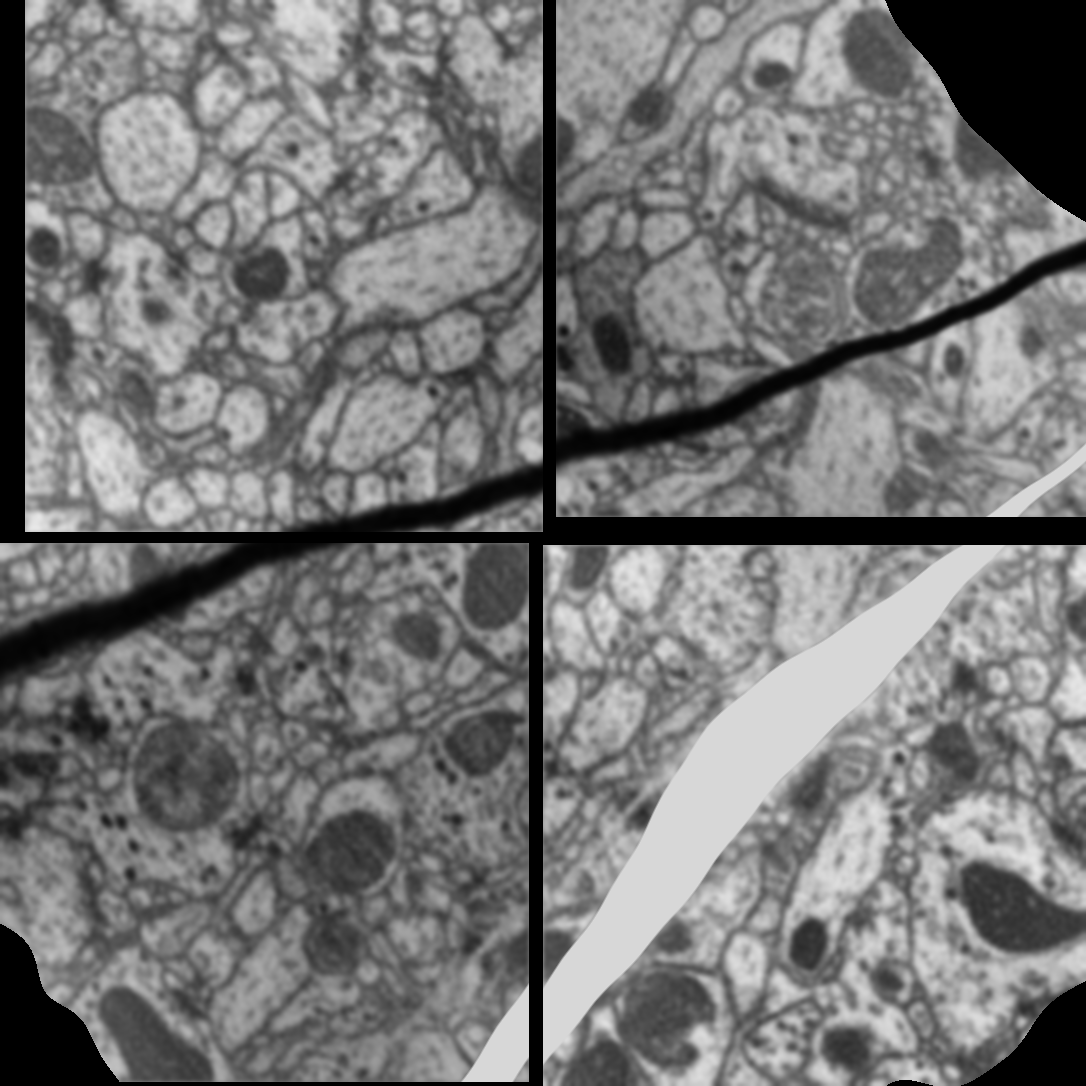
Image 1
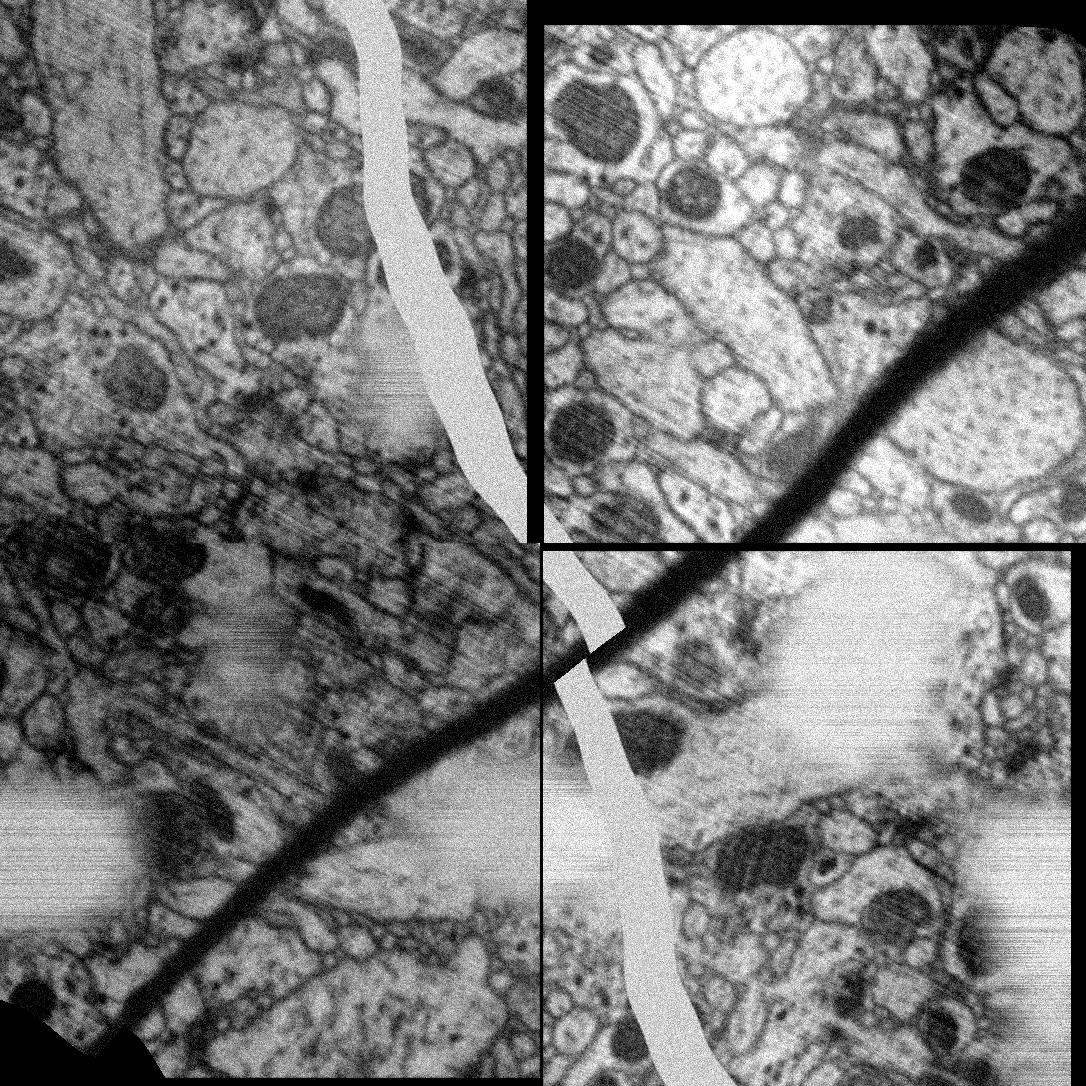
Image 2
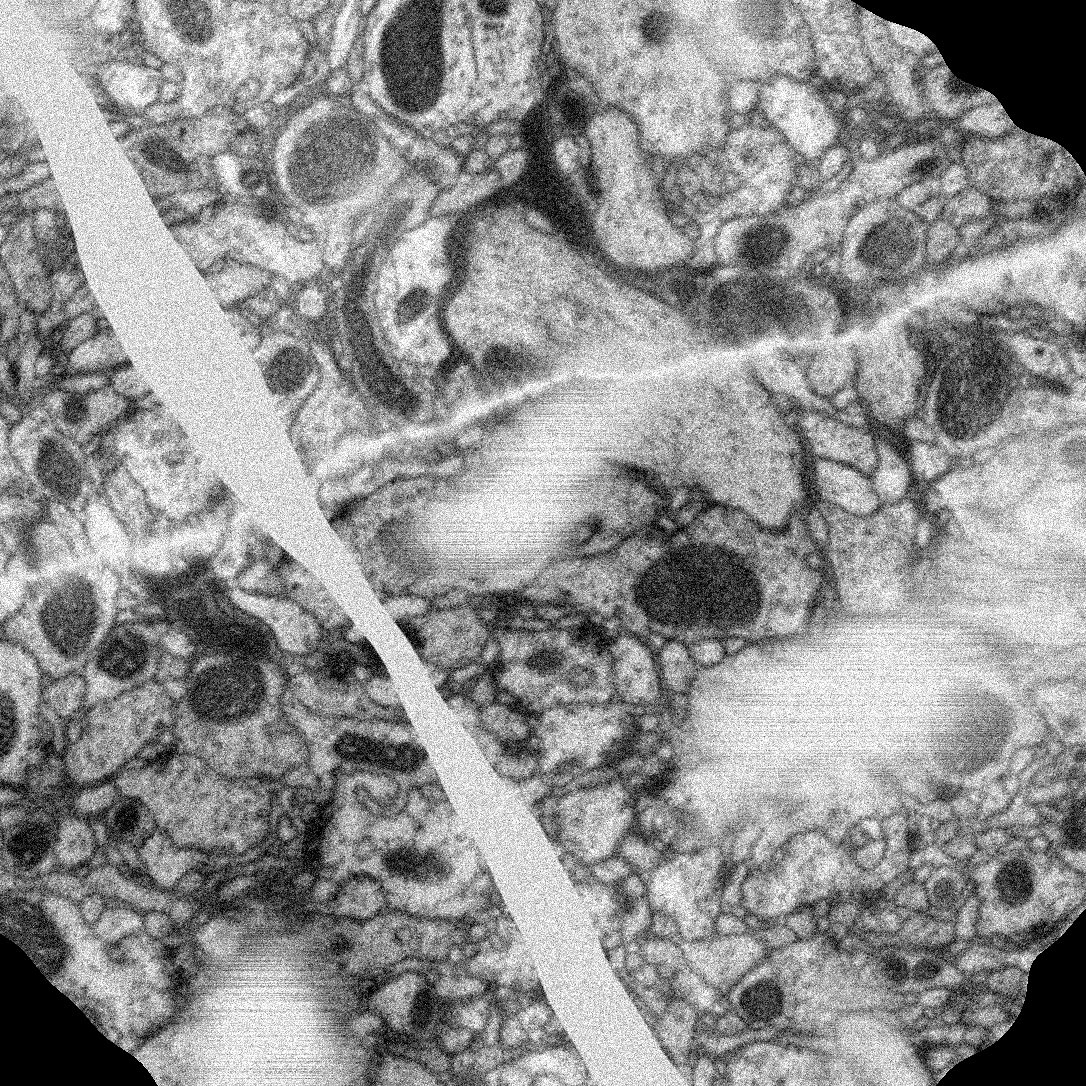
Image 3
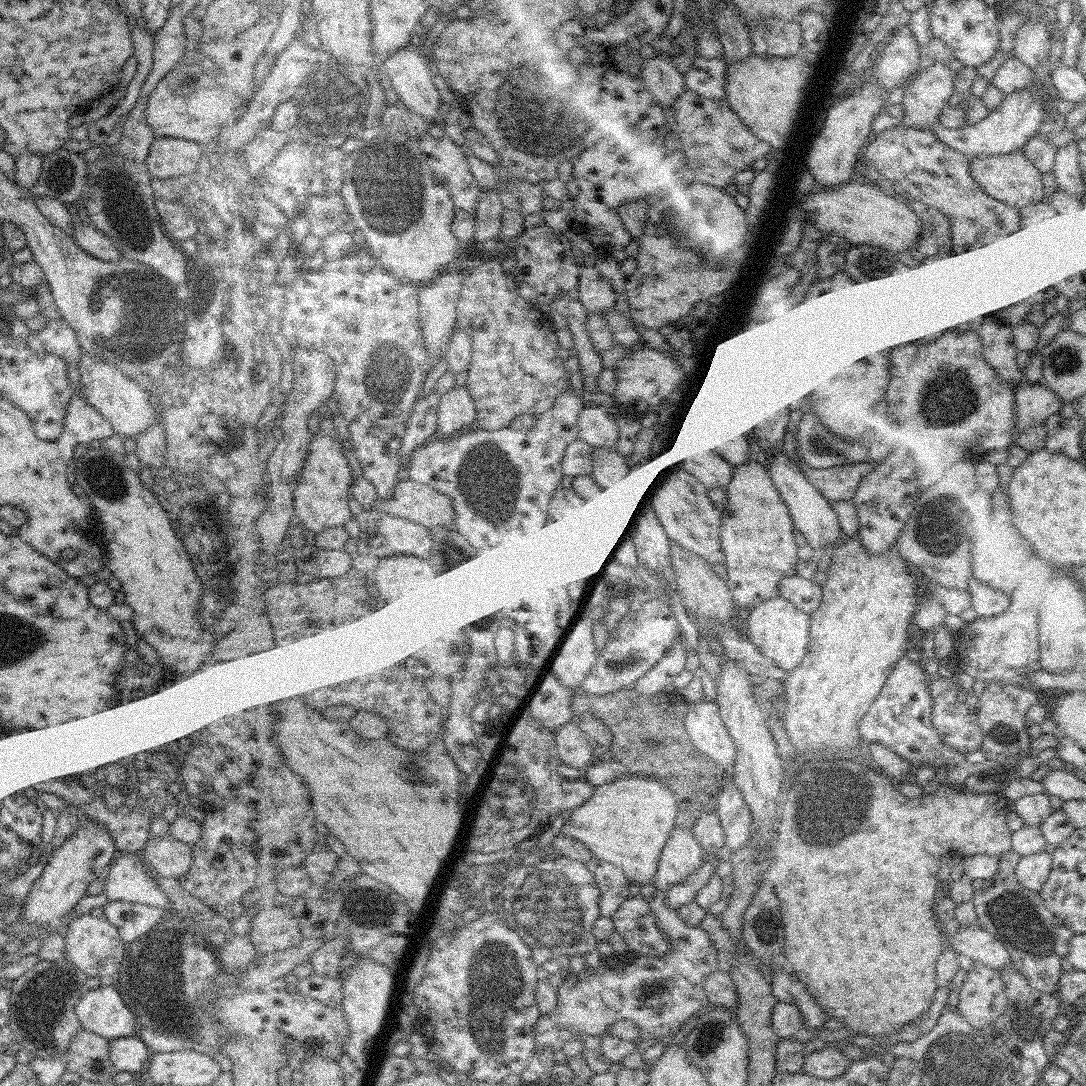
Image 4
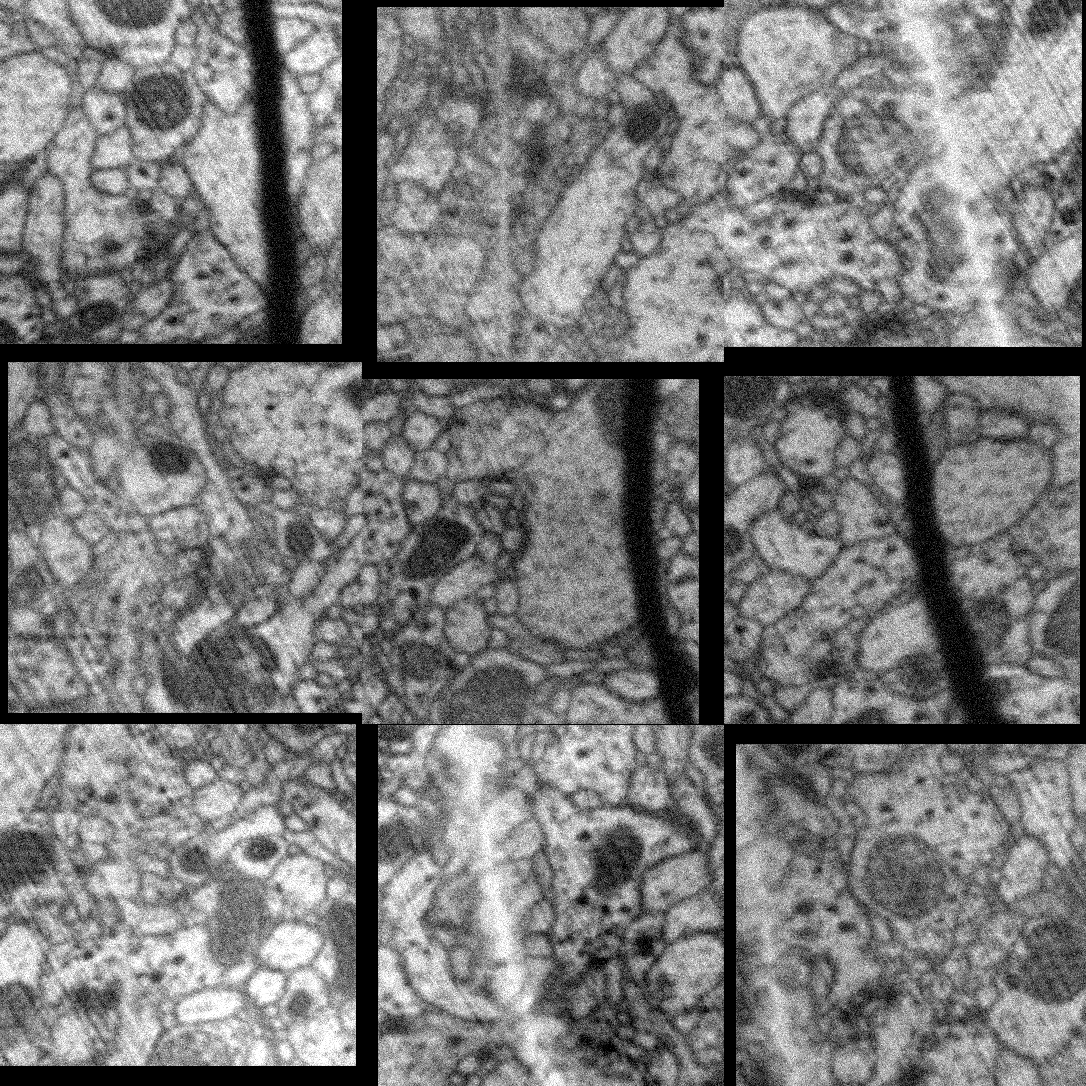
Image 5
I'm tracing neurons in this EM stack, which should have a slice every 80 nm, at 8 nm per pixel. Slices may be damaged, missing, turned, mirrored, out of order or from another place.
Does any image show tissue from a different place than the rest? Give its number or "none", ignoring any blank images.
3

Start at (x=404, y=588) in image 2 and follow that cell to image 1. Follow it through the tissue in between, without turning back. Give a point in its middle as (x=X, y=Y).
(x=465, y=663)

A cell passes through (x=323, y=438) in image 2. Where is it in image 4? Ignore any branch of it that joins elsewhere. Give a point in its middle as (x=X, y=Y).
(x=601, y=298)

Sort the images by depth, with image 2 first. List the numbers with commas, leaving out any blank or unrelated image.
2, 5, 4, 1

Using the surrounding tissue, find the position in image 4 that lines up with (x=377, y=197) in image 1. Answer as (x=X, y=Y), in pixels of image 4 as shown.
(x=928, y=665)

